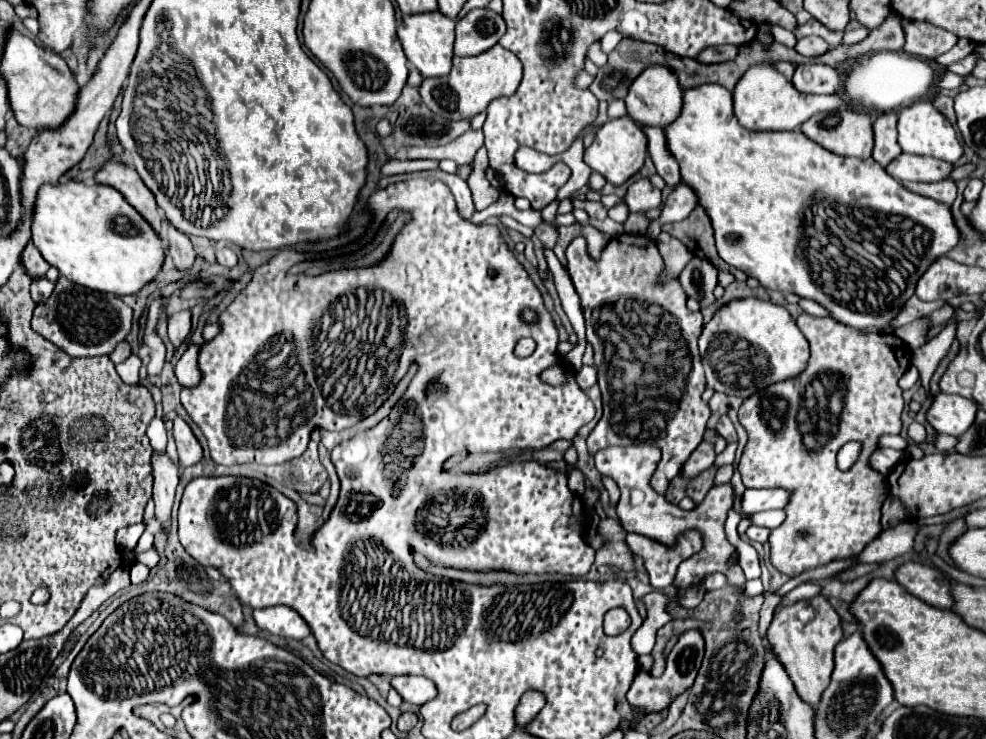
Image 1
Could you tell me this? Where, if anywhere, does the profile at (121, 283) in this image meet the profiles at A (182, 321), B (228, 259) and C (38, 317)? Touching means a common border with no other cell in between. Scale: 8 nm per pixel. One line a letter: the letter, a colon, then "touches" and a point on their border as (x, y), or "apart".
A: apart
B: apart
C: touches (89, 288)

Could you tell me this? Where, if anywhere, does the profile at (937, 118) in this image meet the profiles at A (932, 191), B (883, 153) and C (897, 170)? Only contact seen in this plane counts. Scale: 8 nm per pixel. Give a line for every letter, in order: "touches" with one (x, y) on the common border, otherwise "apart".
A: apart
B: touches (896, 133)
C: touches (929, 156)

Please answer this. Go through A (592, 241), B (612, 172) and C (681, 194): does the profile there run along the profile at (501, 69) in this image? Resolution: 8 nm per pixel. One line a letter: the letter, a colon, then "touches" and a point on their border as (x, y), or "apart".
A: apart
B: apart
C: apart

